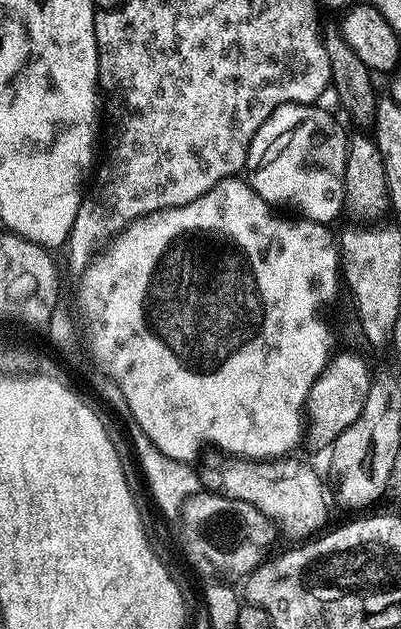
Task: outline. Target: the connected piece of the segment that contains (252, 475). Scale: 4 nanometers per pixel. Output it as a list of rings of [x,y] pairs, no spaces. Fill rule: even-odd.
[[[218,456],[215,462],[201,467],[200,482],[207,491],[239,498],[244,504],[252,504],[264,516],[268,516],[279,531],[294,540],[310,540],[327,525],[330,506],[326,503],[328,490],[322,487],[322,478],[306,462],[297,462],[294,456],[269,460],[255,460],[237,456]]]

